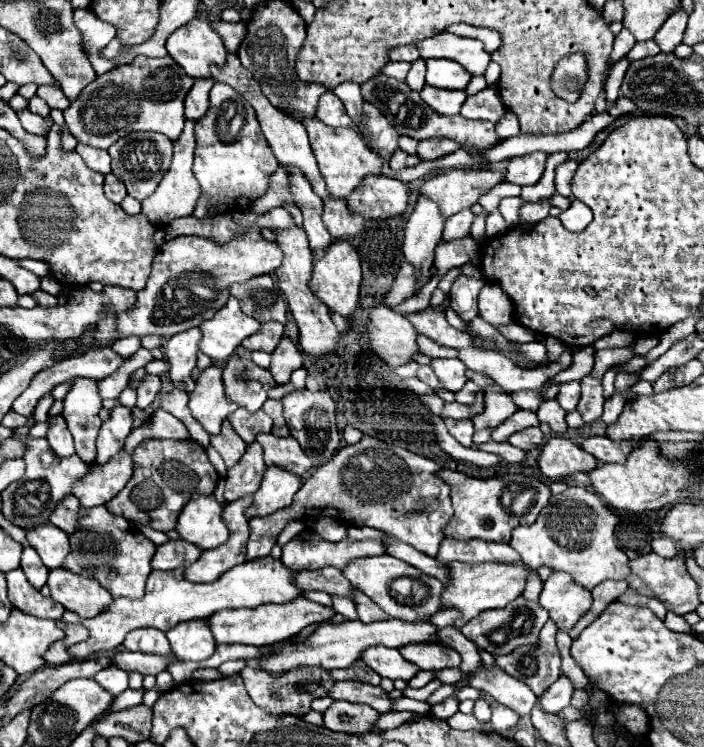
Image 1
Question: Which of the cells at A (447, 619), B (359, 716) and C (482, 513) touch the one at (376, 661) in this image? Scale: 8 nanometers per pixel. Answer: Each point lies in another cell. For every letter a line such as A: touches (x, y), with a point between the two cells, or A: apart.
A: apart
B: apart
C: apart

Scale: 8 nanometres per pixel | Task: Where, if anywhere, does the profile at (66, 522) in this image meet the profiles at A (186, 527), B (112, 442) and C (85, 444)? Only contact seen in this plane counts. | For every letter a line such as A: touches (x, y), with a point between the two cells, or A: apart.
A: apart
B: apart
C: apart

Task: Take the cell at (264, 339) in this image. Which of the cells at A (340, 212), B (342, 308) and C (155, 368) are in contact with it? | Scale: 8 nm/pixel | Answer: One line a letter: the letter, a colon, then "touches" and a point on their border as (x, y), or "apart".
A: apart
B: apart
C: apart

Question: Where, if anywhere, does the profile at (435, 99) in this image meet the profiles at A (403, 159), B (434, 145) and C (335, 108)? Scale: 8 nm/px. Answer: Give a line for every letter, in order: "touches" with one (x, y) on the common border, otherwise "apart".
A: apart
B: apart
C: apart

